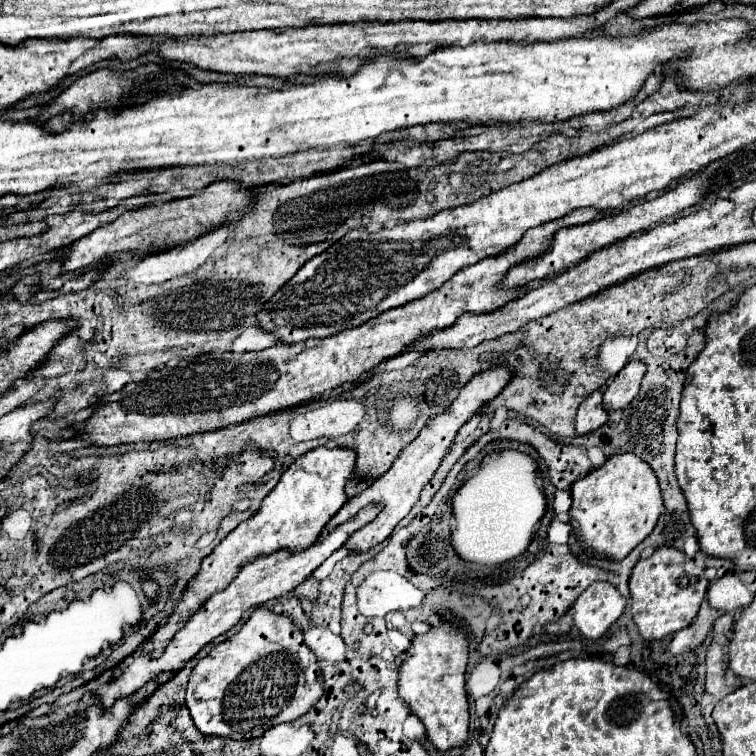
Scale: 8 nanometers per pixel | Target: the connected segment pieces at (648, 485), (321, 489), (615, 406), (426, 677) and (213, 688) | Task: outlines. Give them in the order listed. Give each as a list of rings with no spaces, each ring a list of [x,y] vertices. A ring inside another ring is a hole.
[[[634,454],[610,456],[600,468],[572,484],[570,524],[586,548],[600,558],[626,558],[652,530],[662,514],[662,494],[652,468]]]
[[[318,446],[306,454],[302,454],[280,478],[276,488],[264,498],[262,508],[246,522],[238,524],[218,546],[216,550],[202,562],[198,576],[184,590],[182,600],[178,602],[174,614],[166,624],[160,624],[150,640],[144,646],[152,646],[152,656],[164,652],[166,644],[172,640],[174,632],[200,608],[200,604],[210,598],[214,592],[224,590],[242,566],[256,560],[258,556],[266,556],[270,552],[290,548],[302,550],[318,540],[324,526],[330,518],[348,502],[346,484],[354,478],[356,468],[356,452],[352,448],[326,448]]]
[[[630,360],[626,368],[622,368],[622,372],[618,372],[614,380],[610,380],[610,384],[606,386],[604,408],[608,412],[626,408],[636,398],[644,374],[646,374],[646,364],[642,360]]]
[[[446,618],[438,626],[432,626],[426,634],[416,634],[410,648],[404,654],[400,666],[398,690],[400,698],[410,706],[410,712],[416,714],[426,726],[430,742],[438,750],[450,750],[466,742],[470,714],[468,714],[468,696],[464,690],[466,684],[466,664],[468,664],[468,636]]]
[[[256,608],[232,638],[216,644],[190,672],[186,704],[196,728],[208,736],[248,740],[262,736],[270,726],[294,722],[304,716],[324,694],[324,676],[314,652],[304,644],[302,630],[294,622],[266,608]]]

